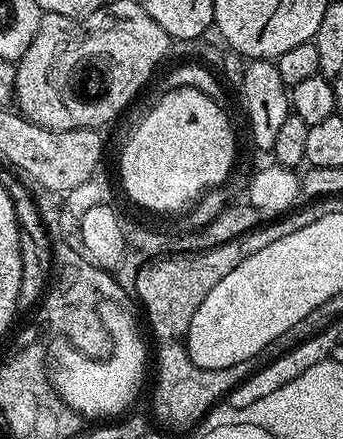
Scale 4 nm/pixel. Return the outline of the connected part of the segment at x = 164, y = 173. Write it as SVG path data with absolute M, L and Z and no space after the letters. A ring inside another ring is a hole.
M180 88L165 91L161 96L163 98L143 116L138 130L131 132L122 150L122 186L136 205L158 214L170 214L173 210L184 209L205 190L220 185L229 176L234 166L234 130L223 107L208 100L204 92Z

